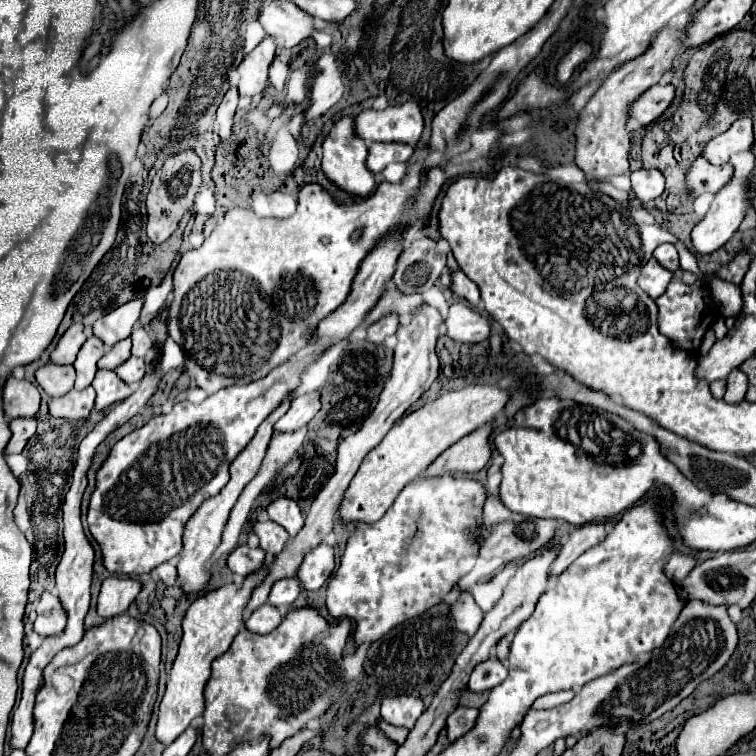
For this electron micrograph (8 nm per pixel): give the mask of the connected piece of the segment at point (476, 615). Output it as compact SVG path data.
M456 588L456 590L458 590L458 596L450 604L454 624L456 624L456 628L460 632L464 632L468 636L474 636L476 630L480 628L484 612L482 612L482 608L478 604L474 604L472 594L468 594L466 590L460 590L460 588Z

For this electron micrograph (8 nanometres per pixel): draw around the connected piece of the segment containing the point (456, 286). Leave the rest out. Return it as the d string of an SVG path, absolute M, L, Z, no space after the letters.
M462 270L450 272L450 278L452 278L452 292L462 296L462 298L466 298L472 306L480 304L478 286L474 282L470 282Z

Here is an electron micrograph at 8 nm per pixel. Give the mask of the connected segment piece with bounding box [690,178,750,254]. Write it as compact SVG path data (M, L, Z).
M732 178L714 198L708 214L692 230L692 246L698 254L722 248L738 230L748 212L750 192L746 178Z

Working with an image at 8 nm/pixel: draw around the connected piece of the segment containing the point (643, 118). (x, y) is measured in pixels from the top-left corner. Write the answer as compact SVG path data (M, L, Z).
M668 84L668 86L652 86L650 90L646 90L630 108L630 116L640 124L640 126L648 126L652 122L656 122L672 104L676 96L676 86Z

